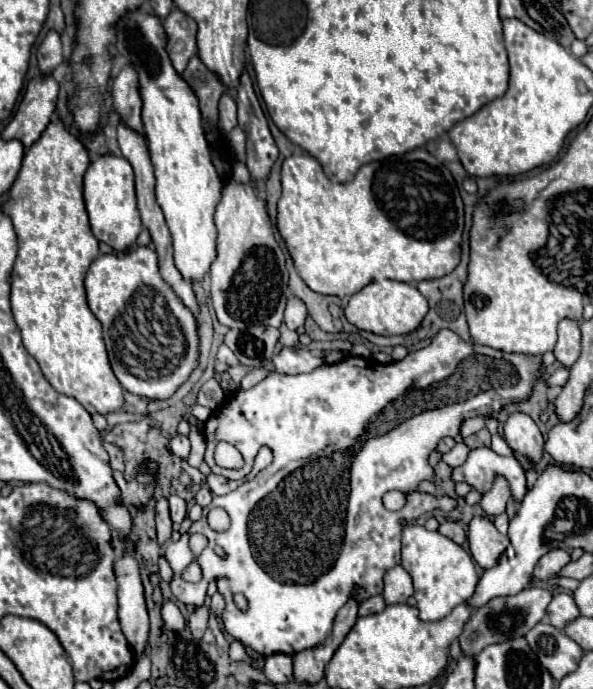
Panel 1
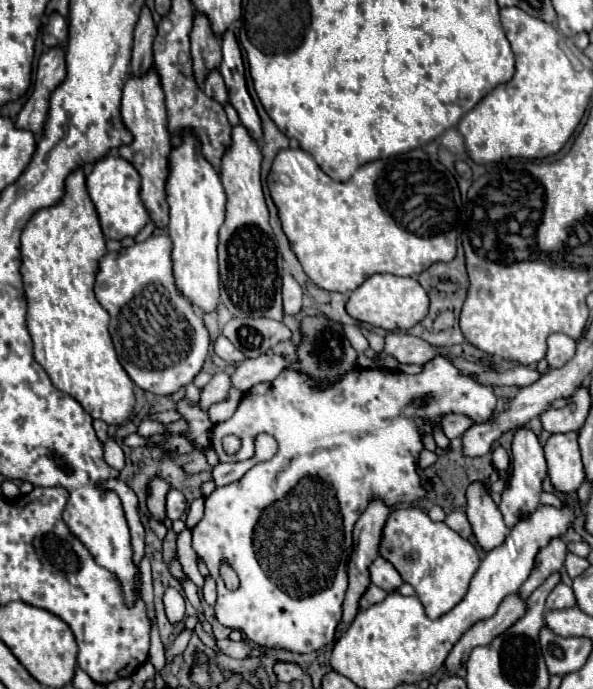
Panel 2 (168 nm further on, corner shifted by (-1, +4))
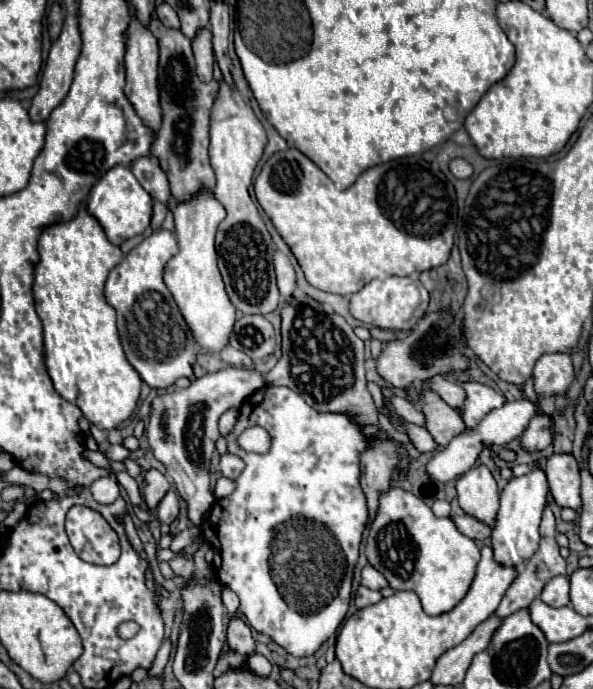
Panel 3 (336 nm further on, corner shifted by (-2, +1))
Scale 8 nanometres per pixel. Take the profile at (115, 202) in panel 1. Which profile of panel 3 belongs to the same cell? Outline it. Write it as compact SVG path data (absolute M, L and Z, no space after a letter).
M115 166L111 168L93 188L89 196L87 212L97 218L101 228L105 230L111 244L123 244L127 238L133 238L137 234L143 234L145 228L151 222L151 196L141 188L137 178L127 166Z

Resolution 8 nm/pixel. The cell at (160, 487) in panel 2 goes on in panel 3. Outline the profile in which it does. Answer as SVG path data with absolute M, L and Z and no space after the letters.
M147 470L145 472L145 486L143 486L143 498L147 502L147 506L151 510L157 508L159 500L167 494L167 490L171 488L171 482L165 474L161 474L159 470Z

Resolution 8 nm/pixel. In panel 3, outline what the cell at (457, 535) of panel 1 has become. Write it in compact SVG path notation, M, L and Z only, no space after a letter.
M467 514L453 518L453 522L455 522L455 526L461 534L465 534L465 536L477 540L477 542L485 542L491 536L491 530L493 530L489 524L477 520L473 516L467 516Z

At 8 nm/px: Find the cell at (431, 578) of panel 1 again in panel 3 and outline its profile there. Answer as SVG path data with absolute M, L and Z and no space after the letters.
M391 486L387 492L379 496L377 514L369 524L365 556L367 562L387 578L393 590L415 592L423 604L423 610L429 616L439 616L443 612L449 612L465 598L475 578L477 562L481 558L477 544L471 538L463 536L451 518L437 518L425 502L421 502L415 494L409 494L409 490L403 490L399 486Z

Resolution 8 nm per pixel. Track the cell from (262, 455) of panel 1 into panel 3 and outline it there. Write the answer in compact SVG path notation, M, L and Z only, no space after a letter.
M223 454L221 456L221 474L227 478L237 478L245 468L245 462L233 454Z

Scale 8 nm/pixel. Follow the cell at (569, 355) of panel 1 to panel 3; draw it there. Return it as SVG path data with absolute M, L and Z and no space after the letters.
M543 354L533 370L535 392L541 398L567 394L573 384L573 364L569 354Z

